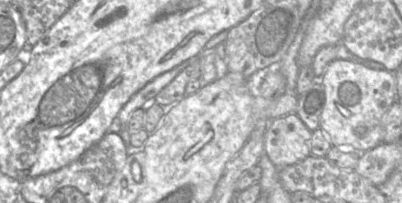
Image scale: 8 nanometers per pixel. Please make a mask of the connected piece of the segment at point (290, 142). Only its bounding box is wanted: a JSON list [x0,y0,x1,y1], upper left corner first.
[264,113,311,168]

